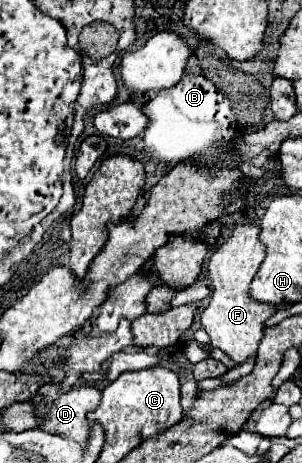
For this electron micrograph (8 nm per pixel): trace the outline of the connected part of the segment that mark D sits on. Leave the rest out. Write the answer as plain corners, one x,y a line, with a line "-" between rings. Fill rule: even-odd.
43,385
37,395
33,397
33,405
37,407
39,415
43,415
43,425
41,429
45,429
47,433
53,435
63,435
67,439
85,443
87,435
89,435
89,423
87,423
87,413
93,411
101,401
101,393
95,387
75,387
71,391
63,391
57,385

